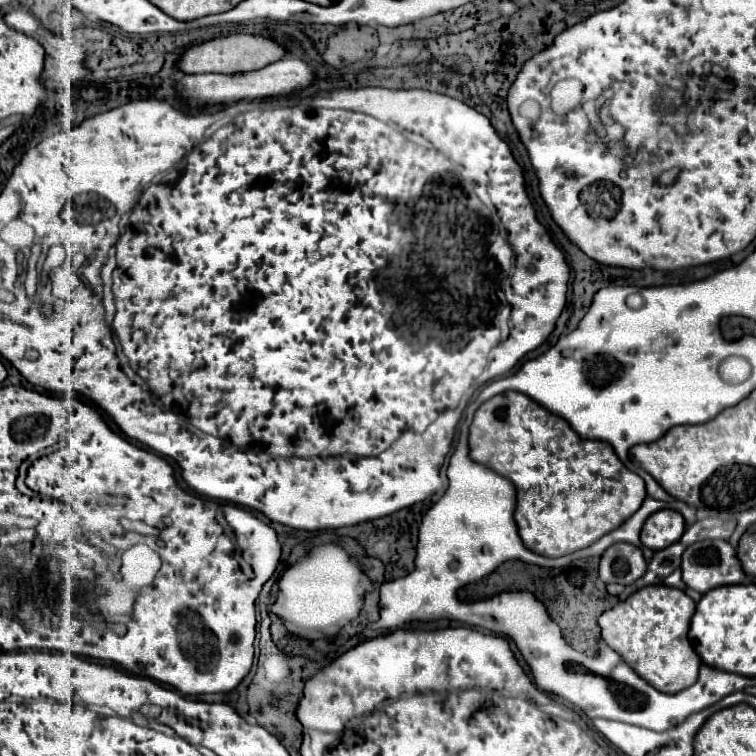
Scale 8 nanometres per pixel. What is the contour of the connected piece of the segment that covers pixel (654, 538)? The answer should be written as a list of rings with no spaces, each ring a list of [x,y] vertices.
[[[666,508],[666,510],[654,512],[646,520],[640,540],[650,550],[662,550],[662,548],[668,548],[670,544],[678,542],[682,538],[684,530],[686,530],[686,524],[684,524],[682,514]]]

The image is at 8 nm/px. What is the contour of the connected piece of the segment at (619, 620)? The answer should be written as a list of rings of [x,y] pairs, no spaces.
[[[658,584],[646,586],[628,596],[616,608],[606,610],[598,618],[598,624],[602,628],[602,640],[616,650],[622,660],[638,672],[638,676],[660,692],[676,694],[698,678],[700,656],[694,652],[688,638],[688,626],[694,610],[696,602],[682,590]]]

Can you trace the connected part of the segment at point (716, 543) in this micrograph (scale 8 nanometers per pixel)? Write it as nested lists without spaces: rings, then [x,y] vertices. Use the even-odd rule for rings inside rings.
[[[702,540],[682,554],[682,580],[688,588],[706,594],[718,586],[742,584],[746,574],[726,540]]]

